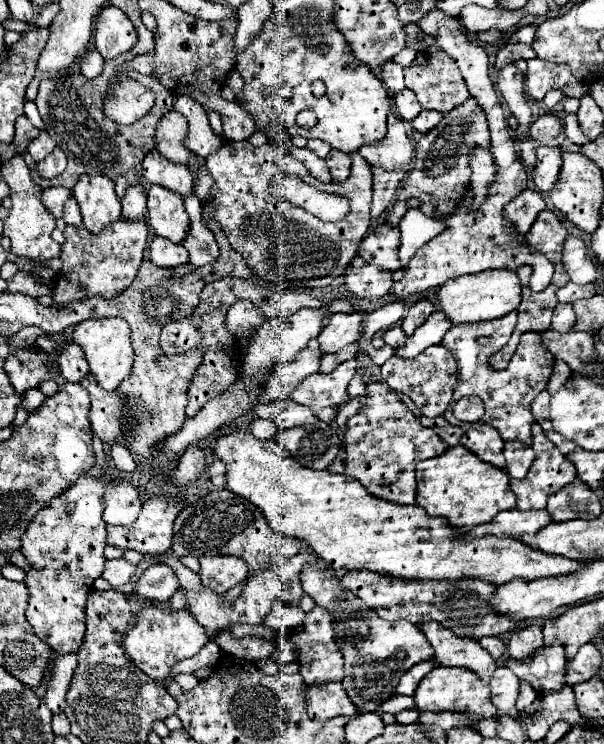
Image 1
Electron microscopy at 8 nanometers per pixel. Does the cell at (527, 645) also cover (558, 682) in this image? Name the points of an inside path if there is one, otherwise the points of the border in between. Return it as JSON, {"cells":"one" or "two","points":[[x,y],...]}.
{"cells":"two","points":[[507,657],[518,660],[521,663],[527,663],[533,659],[538,648],[543,645]]}

